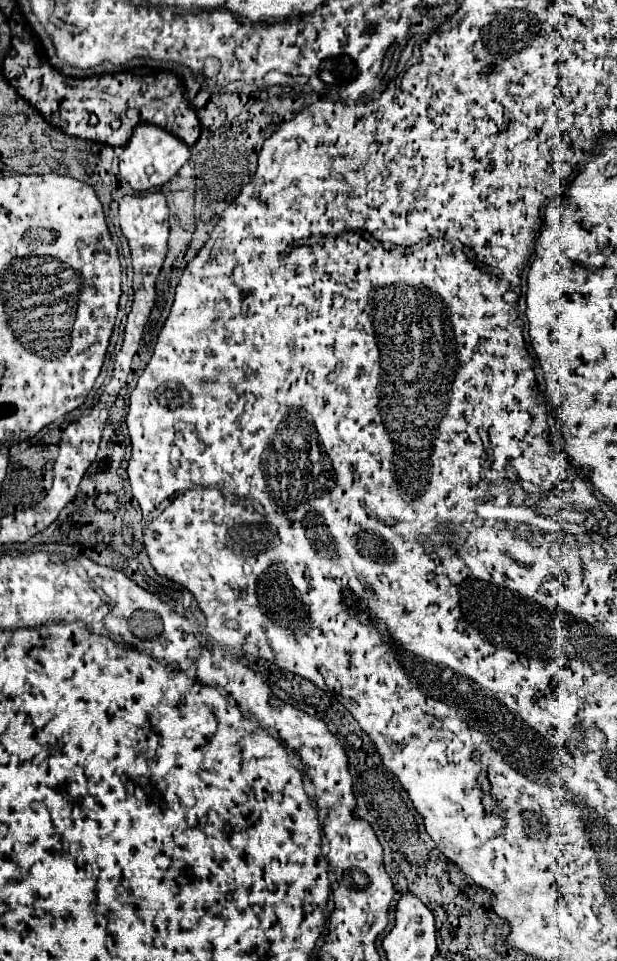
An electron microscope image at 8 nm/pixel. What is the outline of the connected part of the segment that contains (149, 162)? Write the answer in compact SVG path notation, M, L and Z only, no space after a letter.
M140 123L140 125L134 127L130 141L126 143L124 151L120 153L120 175L136 191L144 191L144 189L152 189L152 187L168 183L188 159L190 159L188 145L184 145L172 133L164 131L158 125Z

